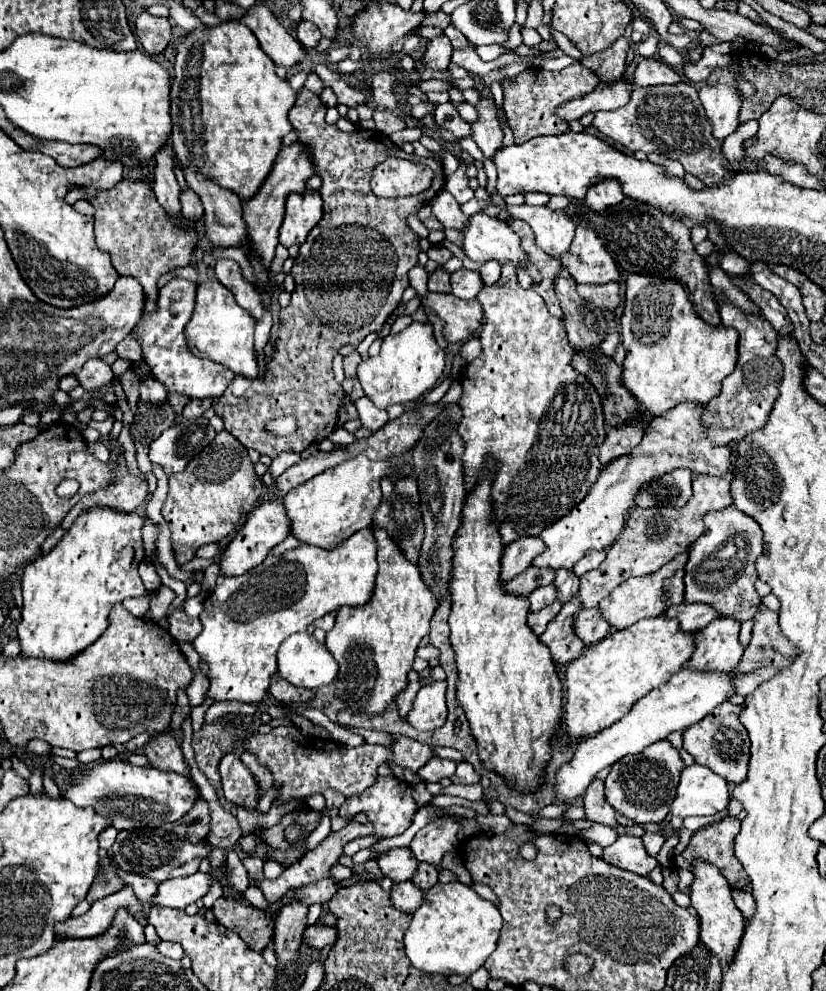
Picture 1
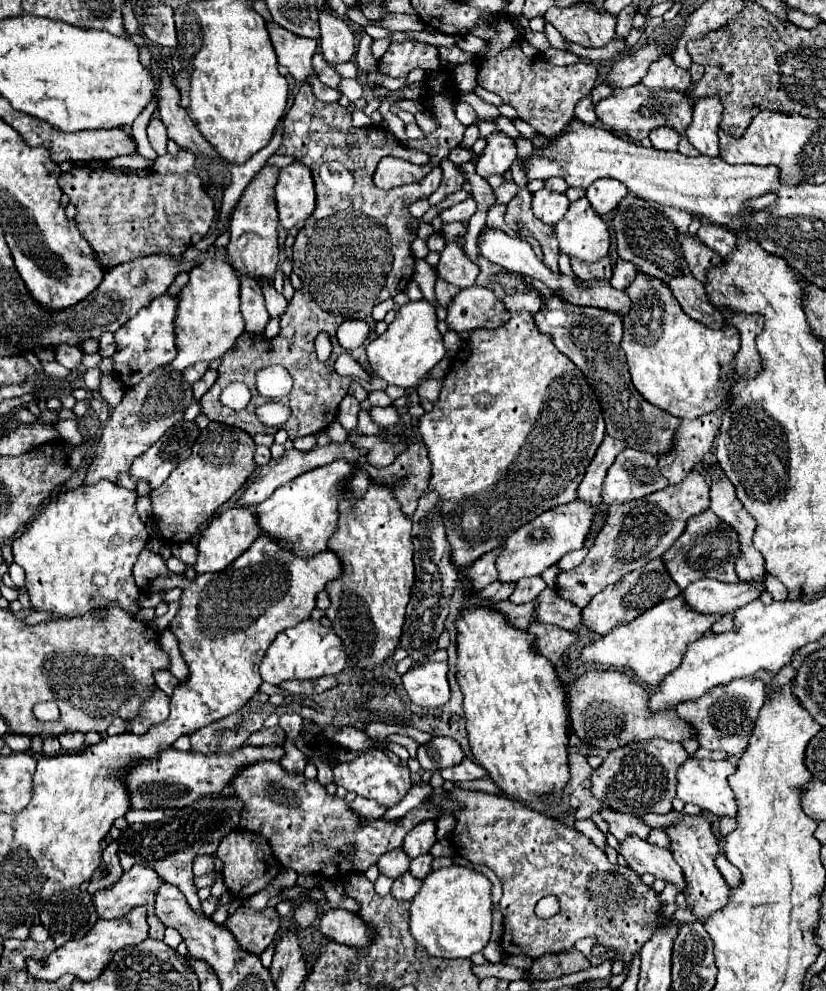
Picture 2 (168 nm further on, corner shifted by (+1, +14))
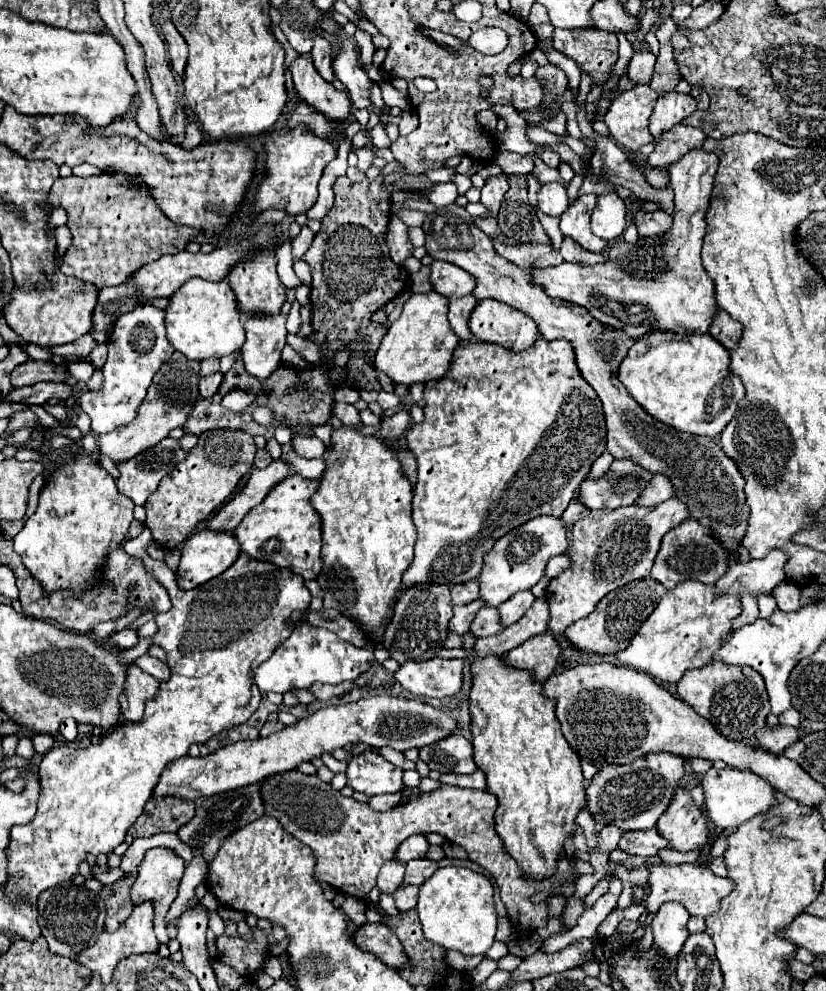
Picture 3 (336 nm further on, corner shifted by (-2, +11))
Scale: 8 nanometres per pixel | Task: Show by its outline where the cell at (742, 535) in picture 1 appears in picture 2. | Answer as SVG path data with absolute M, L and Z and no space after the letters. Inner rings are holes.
M707 509L687 523L685 533L677 539L677 543L673 543L673 549L669 549L663 555L663 561L665 561L667 571L671 573L673 581L681 589L685 589L689 583L705 579L705 577L717 579L723 583L737 583L735 561L739 555L741 555L741 543L737 539L737 533L723 521L719 521L719 519L715 521L715 513L711 509ZM719 525L723 525L723 529L719 529Z

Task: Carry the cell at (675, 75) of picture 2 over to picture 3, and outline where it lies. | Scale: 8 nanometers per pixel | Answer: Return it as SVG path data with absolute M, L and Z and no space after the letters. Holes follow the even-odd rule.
M672 90L660 96L650 118L650 134L654 142L658 142L662 134L672 130L676 124L682 124L684 118L692 116L692 112L696 112L696 100L690 94L678 94Z

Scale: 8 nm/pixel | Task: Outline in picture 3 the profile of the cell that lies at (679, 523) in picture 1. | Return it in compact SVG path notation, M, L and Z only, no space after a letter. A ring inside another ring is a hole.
M670 498L652 508L628 506L616 510L594 510L586 518L578 520L572 526L570 546L566 552L572 566L552 578L546 588L550 632L562 634L572 622L588 616L608 592L632 580L646 578L652 570L656 552L660 550L662 536L688 516L688 508L680 500Z

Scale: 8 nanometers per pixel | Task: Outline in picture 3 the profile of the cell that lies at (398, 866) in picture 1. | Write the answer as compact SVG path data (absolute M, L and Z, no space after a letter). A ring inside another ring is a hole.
M388 860L378 874L378 890L382 894L394 894L394 890L404 882L404 864L396 860Z

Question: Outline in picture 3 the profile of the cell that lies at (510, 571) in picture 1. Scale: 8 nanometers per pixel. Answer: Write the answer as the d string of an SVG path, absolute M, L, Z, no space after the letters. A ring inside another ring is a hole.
M468 580L464 584L450 586L452 604L468 604L478 598L478 580Z

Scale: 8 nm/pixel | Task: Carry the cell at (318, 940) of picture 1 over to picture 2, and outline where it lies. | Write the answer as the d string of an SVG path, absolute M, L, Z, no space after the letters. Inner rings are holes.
M345 909L325 911L319 919L319 929L327 939L351 947L361 947L371 941L369 927L361 921L361 917Z

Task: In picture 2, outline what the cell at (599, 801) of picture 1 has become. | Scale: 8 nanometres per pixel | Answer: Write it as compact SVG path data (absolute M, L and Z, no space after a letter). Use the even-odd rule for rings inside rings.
M605 809L605 811L601 811L601 815L609 823L609 831L615 833L615 837L619 841L625 839L627 835L639 835L641 839L647 839L647 835L651 831L649 825L643 823L641 817L631 815L631 813L617 813L617 811Z

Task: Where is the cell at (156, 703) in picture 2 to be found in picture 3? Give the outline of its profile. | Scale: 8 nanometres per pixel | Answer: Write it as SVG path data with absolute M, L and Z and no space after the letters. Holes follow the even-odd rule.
M130 664L128 668L128 680L124 688L124 696L120 698L122 706L122 718L130 722L138 722L144 714L146 700L154 698L158 692L158 680L144 670L140 670L136 664Z

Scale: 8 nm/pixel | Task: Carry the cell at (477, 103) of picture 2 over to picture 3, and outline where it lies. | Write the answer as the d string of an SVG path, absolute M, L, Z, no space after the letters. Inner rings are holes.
M528 126L526 136L528 136L532 142L536 142L536 144L560 144L560 142L562 142L562 138L560 138L558 134L552 134L552 132L544 130L544 128L530 128L530 126Z

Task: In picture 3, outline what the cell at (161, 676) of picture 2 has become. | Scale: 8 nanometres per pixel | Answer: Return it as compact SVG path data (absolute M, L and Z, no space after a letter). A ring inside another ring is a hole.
M144 654L144 656L136 658L134 664L140 666L144 672L152 674L154 678L158 678L160 682L162 682L162 680L168 680L168 676L170 676L170 668L168 668L168 664L162 662L162 660L158 660L158 658L154 658L154 656L150 656L150 654Z

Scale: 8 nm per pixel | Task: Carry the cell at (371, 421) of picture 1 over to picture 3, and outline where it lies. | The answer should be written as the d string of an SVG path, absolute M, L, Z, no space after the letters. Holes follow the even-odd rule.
M380 392L378 394L378 404L384 408L384 410L394 410L398 404L400 404L400 398L396 394L390 394L390 392Z

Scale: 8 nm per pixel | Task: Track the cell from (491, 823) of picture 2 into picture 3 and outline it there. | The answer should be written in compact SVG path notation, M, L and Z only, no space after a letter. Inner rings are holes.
M292 770L266 778L262 784L262 798L266 802L266 814L276 816L278 822L294 838L314 850L314 856L318 860L314 870L316 880L328 882L332 888L362 900L368 900L370 890L376 886L380 866L394 856L402 840L412 834L436 832L446 840L462 846L472 862L480 864L492 874L502 890L500 896L506 904L510 922L520 928L520 932L532 934L536 928L548 922L548 910L546 902L532 904L530 896L534 892L566 884L572 878L576 866L576 860L568 856L558 862L558 874L552 878L532 882L524 876L518 876L518 864L508 856L502 840L496 834L494 812L498 800L490 792L466 790L458 786L440 786L438 790L424 792L418 798L408 800L406 804L390 808L388 812L376 812L368 804L360 804L354 798L342 796L318 776L308 776L300 770Z

